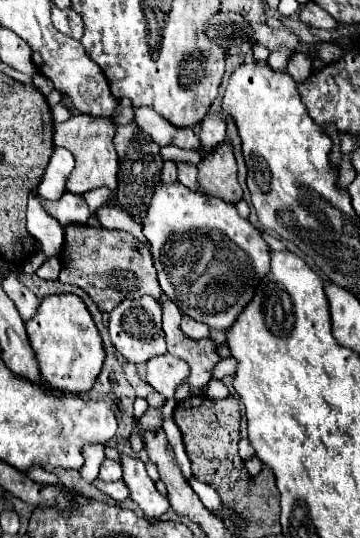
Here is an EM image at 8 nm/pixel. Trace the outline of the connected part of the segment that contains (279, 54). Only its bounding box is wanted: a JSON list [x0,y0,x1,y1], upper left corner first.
[268,47,294,71]

